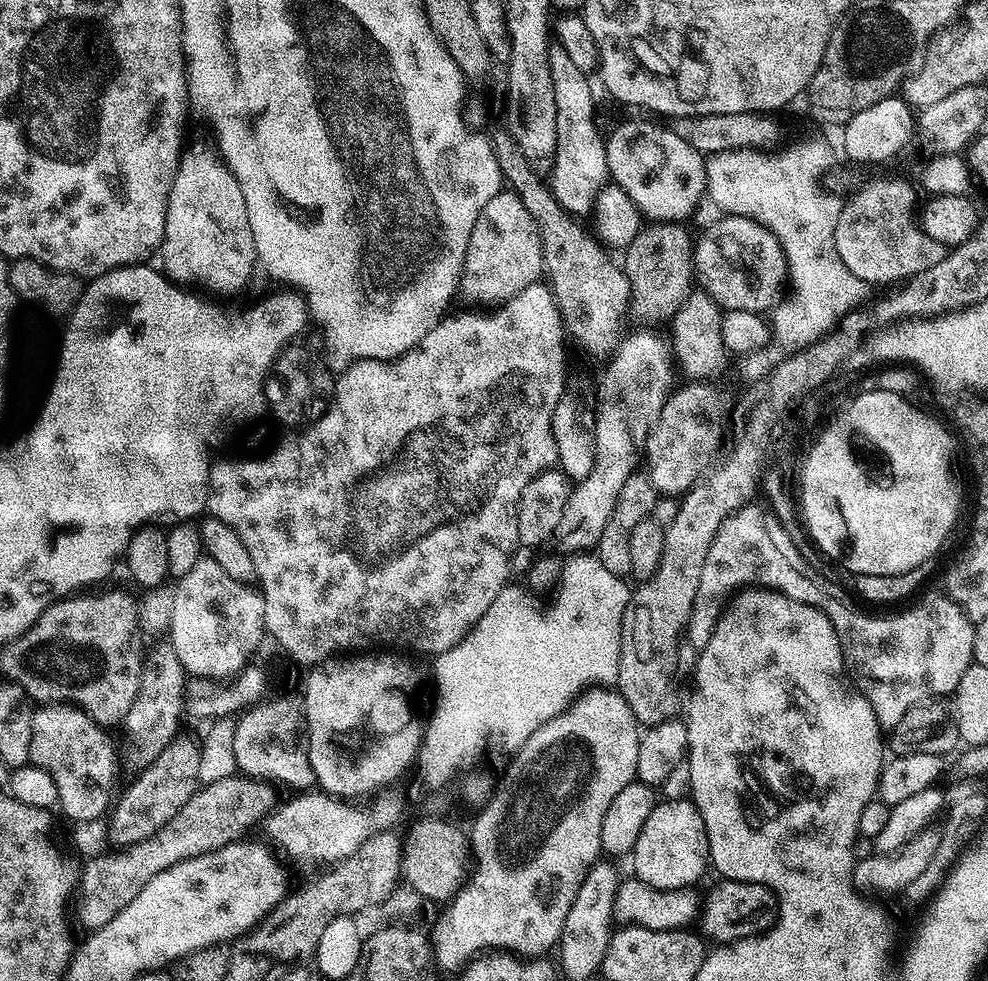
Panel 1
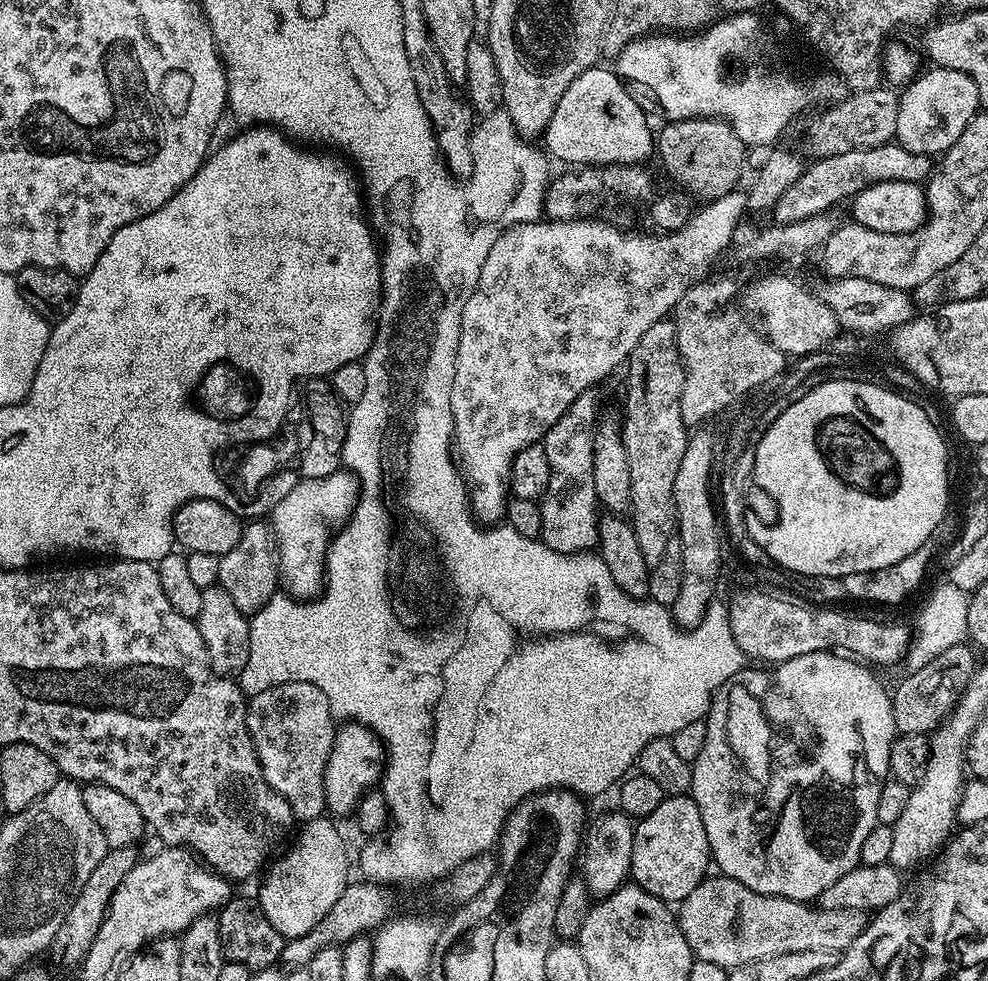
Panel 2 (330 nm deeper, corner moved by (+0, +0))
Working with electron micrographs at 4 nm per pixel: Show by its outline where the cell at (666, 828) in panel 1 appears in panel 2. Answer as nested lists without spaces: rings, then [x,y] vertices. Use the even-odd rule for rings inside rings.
[[[691,795],[665,796],[664,801],[645,820],[635,825],[636,833],[632,841],[631,879],[650,894],[654,894],[665,902],[679,902],[694,890],[709,875],[710,853],[708,851],[708,839],[706,838],[706,826],[702,826],[702,814],[698,814],[698,806],[693,802]]]

